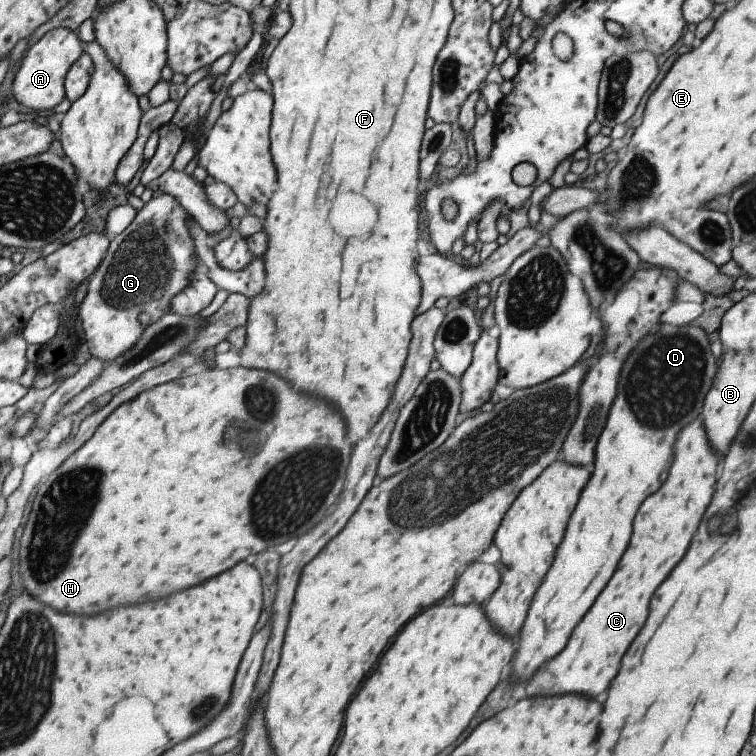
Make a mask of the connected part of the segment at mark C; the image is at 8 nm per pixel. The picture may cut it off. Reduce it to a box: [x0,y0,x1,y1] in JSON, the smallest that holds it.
[527,418,721,696]

